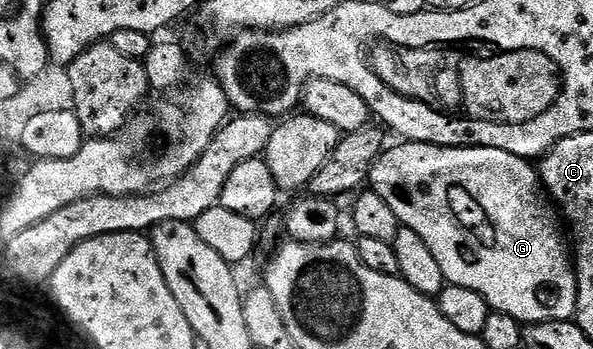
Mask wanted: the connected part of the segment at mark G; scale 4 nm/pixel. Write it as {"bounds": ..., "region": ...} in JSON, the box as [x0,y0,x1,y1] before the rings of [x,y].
{"bounds":[369,142,577,324],"region":[[[399,142],[396,148],[388,147],[376,158],[371,167],[369,177],[370,191],[381,194],[393,214],[397,214],[400,225],[425,238],[425,246],[433,250],[433,258],[441,265],[441,274],[447,284],[465,286],[465,290],[477,290],[485,298],[490,308],[497,312],[509,314],[509,318],[517,318],[519,323],[540,324],[541,322],[557,322],[571,320],[577,306],[577,281],[575,281],[575,266],[569,255],[569,244],[563,241],[563,232],[559,229],[561,216],[556,205],[549,199],[546,191],[541,187],[539,173],[532,161],[524,160],[522,156],[514,156],[505,150],[496,148],[442,148],[440,144],[416,144],[414,142]]]}

